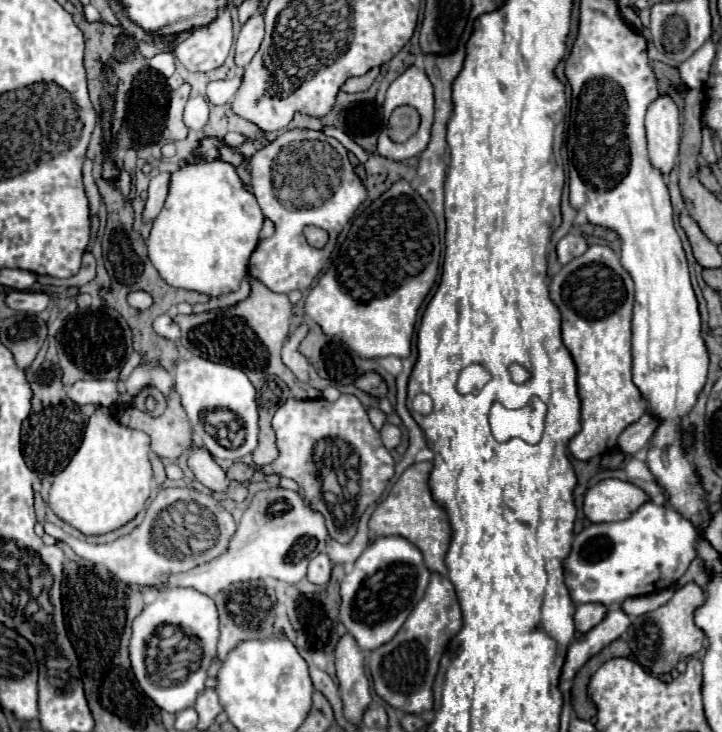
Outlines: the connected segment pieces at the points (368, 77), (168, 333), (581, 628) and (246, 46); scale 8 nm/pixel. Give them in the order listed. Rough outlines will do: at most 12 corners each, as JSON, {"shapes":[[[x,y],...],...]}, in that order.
{"shapes":[[[368,70],[364,76],[348,78],[342,92],[364,92],[380,72]],[[162,314],[154,320],[156,334],[178,340],[180,326],[172,314]],[[578,604],[574,624],[588,632],[604,620],[604,604]],[[264,16],[246,20],[236,38],[236,64],[246,66],[264,38]]]}

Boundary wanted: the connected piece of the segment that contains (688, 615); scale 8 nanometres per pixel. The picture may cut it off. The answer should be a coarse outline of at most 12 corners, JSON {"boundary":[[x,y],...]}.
{"boundary":[[694,582],[660,608],[632,618],[628,646],[640,666],[668,674],[706,634]]}

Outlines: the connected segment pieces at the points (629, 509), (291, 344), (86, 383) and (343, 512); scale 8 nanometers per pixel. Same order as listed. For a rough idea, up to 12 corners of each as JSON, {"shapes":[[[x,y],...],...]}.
{"shapes":[[[616,478],[590,488],[590,522],[632,516],[650,496]],[[304,320],[282,348],[282,362],[296,370],[296,378],[310,380],[310,364],[298,352],[308,334]],[[80,380],[66,394],[80,406],[110,406],[114,380]],[[356,396],[276,410],[278,458],[340,544],[394,476]]]}

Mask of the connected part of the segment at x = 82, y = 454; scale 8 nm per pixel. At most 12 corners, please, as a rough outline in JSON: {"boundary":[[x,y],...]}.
{"boundary":[[88,420],[50,508],[82,534],[130,522],[152,490],[150,438]]}

